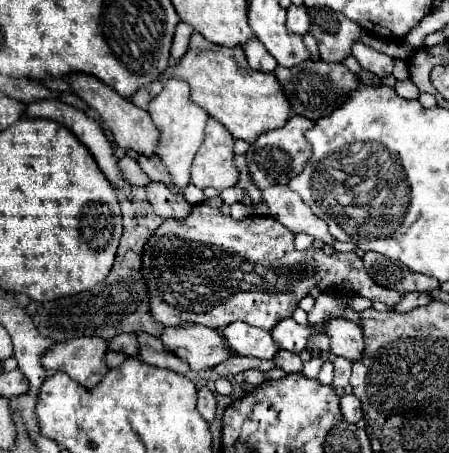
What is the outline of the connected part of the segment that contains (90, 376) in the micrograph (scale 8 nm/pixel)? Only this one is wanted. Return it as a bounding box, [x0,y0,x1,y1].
[40,336,108,388]

